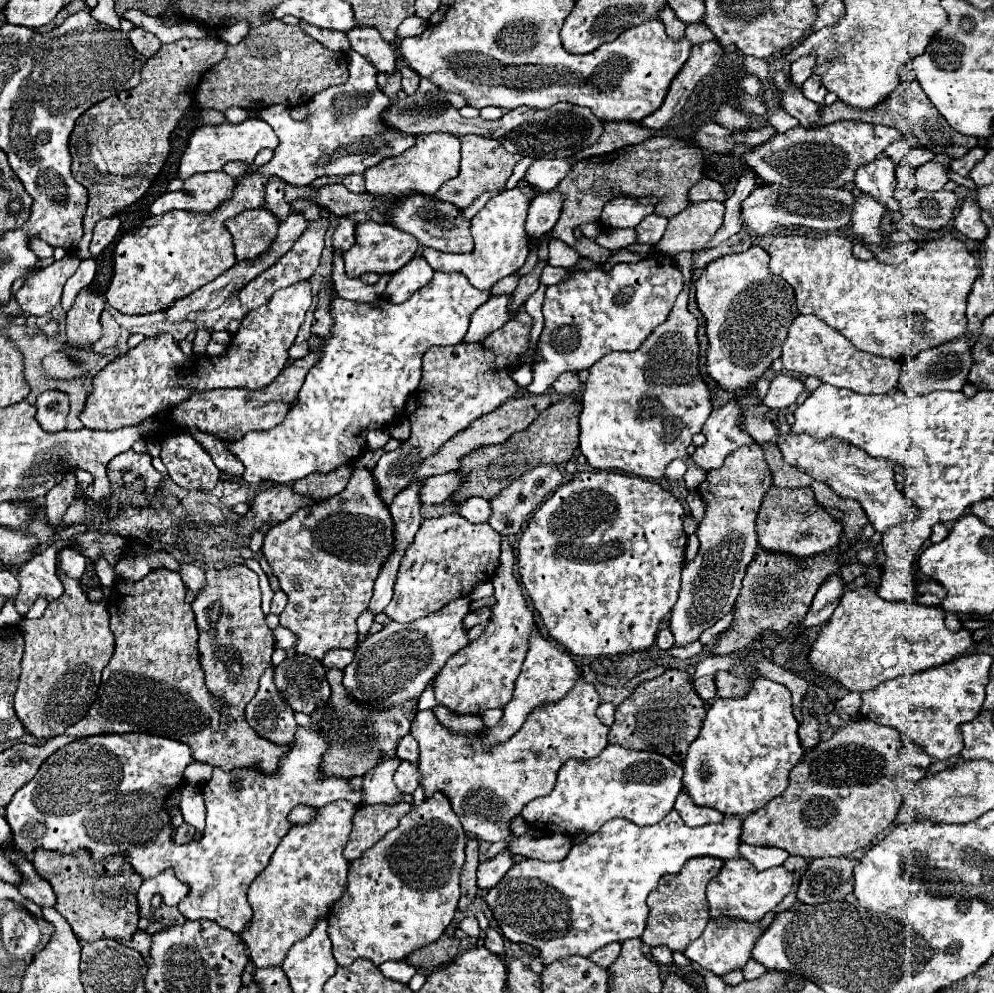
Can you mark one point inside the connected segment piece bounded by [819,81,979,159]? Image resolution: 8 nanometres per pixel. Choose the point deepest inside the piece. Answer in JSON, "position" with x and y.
{"position":[907,109]}

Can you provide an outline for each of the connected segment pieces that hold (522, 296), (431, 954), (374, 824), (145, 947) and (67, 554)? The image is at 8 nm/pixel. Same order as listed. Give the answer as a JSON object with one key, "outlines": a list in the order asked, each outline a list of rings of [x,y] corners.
{"outlines":[[[[537,261],[537,267],[533,267],[533,271],[529,271],[527,275],[523,275],[519,279],[517,289],[513,291],[513,303],[511,303],[511,311],[517,311],[525,299],[537,291],[539,287],[539,279],[541,279],[541,271],[547,267],[547,261]]],[[[441,935],[441,939],[437,939],[429,947],[421,947],[421,951],[413,951],[413,955],[409,955],[409,959],[405,961],[419,971],[433,971],[441,963],[451,961],[457,953],[459,953],[459,941],[449,935]]],[[[406,802],[397,805],[359,805],[353,817],[353,829],[349,843],[343,851],[347,861],[355,861],[369,847],[373,847],[387,831],[397,827],[399,819],[409,813],[411,805]]],[[[137,931],[135,935],[133,935],[133,939],[131,941],[121,941],[121,943],[125,943],[127,947],[131,947],[131,949],[137,949],[141,955],[143,955],[143,959],[145,961],[149,961],[149,953],[151,953],[151,939],[153,939],[153,935],[151,933],[147,933],[147,931]]],[[[63,549],[58,554],[59,558],[59,571],[67,577],[73,577],[73,579],[81,579],[83,571],[85,571],[85,563],[87,559],[77,553],[75,549]]]]}

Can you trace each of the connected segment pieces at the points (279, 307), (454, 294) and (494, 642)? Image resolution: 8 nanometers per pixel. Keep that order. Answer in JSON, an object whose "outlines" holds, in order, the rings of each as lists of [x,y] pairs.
{"outlines":[[[[293,283],[255,311],[249,311],[237,333],[231,336],[227,353],[223,357],[193,355],[191,359],[181,353],[181,347],[169,333],[147,337],[125,357],[117,357],[93,379],[95,391],[87,397],[85,409],[79,419],[87,429],[121,429],[137,425],[149,417],[169,425],[169,411],[185,401],[193,389],[207,391],[217,387],[241,387],[257,391],[267,387],[285,367],[287,349],[293,345],[303,317],[311,305],[311,283]]],[[[435,273],[433,279],[415,291],[403,303],[389,303],[379,299],[377,303],[359,303],[337,297],[331,303],[331,335],[321,339],[311,333],[307,339],[309,349],[317,351],[319,361],[309,369],[305,383],[301,387],[301,399],[285,415],[285,419],[269,431],[251,431],[239,441],[227,443],[229,453],[233,453],[245,467],[243,479],[247,483],[273,481],[279,485],[289,485],[309,473],[329,473],[341,465],[349,465],[363,453],[363,435],[371,429],[393,427],[405,415],[405,403],[419,387],[421,379],[421,359],[425,351],[433,345],[457,345],[461,343],[461,333],[467,333],[469,319],[477,307],[481,307],[491,297],[490,291],[479,291],[461,273]]],[[[507,539],[501,545],[499,561],[501,563],[497,567],[497,575],[491,579],[497,601],[491,607],[489,627],[477,641],[471,641],[469,647],[457,651],[457,655],[453,655],[453,659],[449,659],[435,677],[437,703],[445,705],[449,711],[457,711],[457,715],[483,715],[487,709],[505,707],[505,703],[509,703],[513,697],[515,679],[529,651],[529,637],[535,629],[535,617],[513,577],[515,555]]]]}

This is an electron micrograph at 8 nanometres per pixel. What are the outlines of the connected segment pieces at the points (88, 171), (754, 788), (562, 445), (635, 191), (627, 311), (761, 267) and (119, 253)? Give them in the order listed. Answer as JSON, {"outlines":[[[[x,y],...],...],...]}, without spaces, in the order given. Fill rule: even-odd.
{"outlines":[[[[179,39],[163,45],[153,59],[143,65],[141,83],[129,91],[107,97],[87,109],[75,123],[69,137],[73,157],[73,177],[89,191],[89,205],[83,217],[85,233],[77,255],[89,257],[89,241],[101,217],[113,217],[143,197],[170,153],[171,131],[183,121],[193,103],[193,93],[203,73],[219,63],[227,43],[221,39]]],[[[755,677],[749,681],[749,693],[743,695],[743,697],[737,697],[737,699],[723,699],[723,697],[717,697],[713,705],[709,705],[707,709],[707,715],[705,715],[705,721],[703,721],[703,727],[701,727],[701,733],[699,737],[689,745],[687,749],[687,757],[683,761],[683,787],[685,791],[689,793],[689,797],[693,799],[695,805],[703,805],[703,807],[711,807],[711,809],[717,809],[725,815],[749,815],[753,811],[757,811],[761,805],[765,805],[767,801],[771,801],[773,797],[781,795],[785,789],[787,789],[787,783],[789,783],[789,773],[791,769],[795,767],[797,761],[801,761],[805,749],[799,741],[799,735],[797,735],[797,729],[799,729],[799,723],[793,715],[793,701],[791,701],[791,693],[785,685],[781,683],[773,683],[769,679],[763,679],[763,677]]],[[[565,397],[551,407],[547,407],[527,431],[513,433],[505,443],[501,445],[487,445],[471,451],[467,457],[461,457],[461,469],[457,473],[461,475],[461,485],[453,493],[455,503],[463,503],[467,497],[483,497],[491,501],[495,495],[499,495],[511,481],[519,479],[525,471],[537,467],[539,463],[565,463],[571,459],[573,451],[579,445],[579,411],[581,403],[579,399]]],[[[651,137],[639,145],[629,145],[609,155],[597,155],[585,161],[577,161],[571,165],[569,175],[565,175],[565,179],[561,179],[553,189],[563,195],[563,209],[551,235],[555,239],[565,241],[581,257],[605,263],[613,255],[613,251],[599,247],[593,241],[575,241],[573,229],[577,225],[599,219],[605,203],[615,197],[657,197],[659,203],[655,207],[655,213],[669,219],[687,207],[687,191],[701,177],[703,177],[701,149],[691,147],[689,143],[673,137]]],[[[651,255],[641,259],[639,263],[629,265],[615,265],[609,271],[593,269],[593,271],[579,271],[563,283],[547,287],[545,303],[543,303],[543,317],[545,327],[539,337],[539,353],[543,357],[541,363],[533,365],[533,383],[527,387],[533,395],[543,395],[551,383],[565,371],[583,371],[597,363],[603,355],[611,351],[635,351],[645,337],[667,319],[673,303],[681,291],[681,273],[677,271],[671,257]]],[[[753,245],[745,253],[725,255],[709,263],[705,267],[705,273],[697,279],[695,289],[697,289],[697,305],[707,319],[707,337],[709,337],[707,371],[723,389],[735,391],[739,395],[741,391],[747,391],[747,387],[753,387],[755,381],[781,355],[781,343],[787,337],[791,323],[799,315],[795,305],[795,293],[785,279],[769,271],[769,253],[757,245]]],[[[249,169],[233,189],[231,199],[221,203],[211,215],[193,211],[169,211],[145,219],[137,229],[123,235],[113,251],[113,279],[105,293],[111,307],[121,313],[153,313],[167,309],[173,301],[201,289],[225,271],[237,259],[233,239],[225,227],[227,217],[265,205],[265,187],[269,177]]]]}

